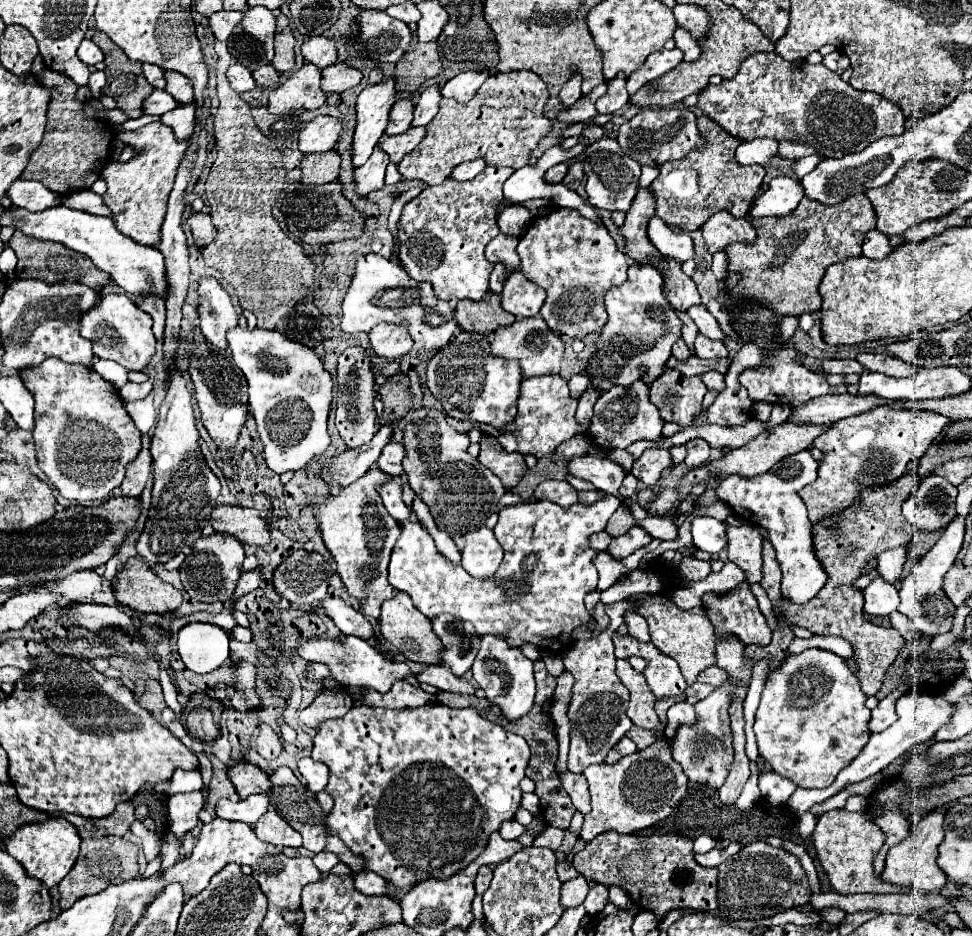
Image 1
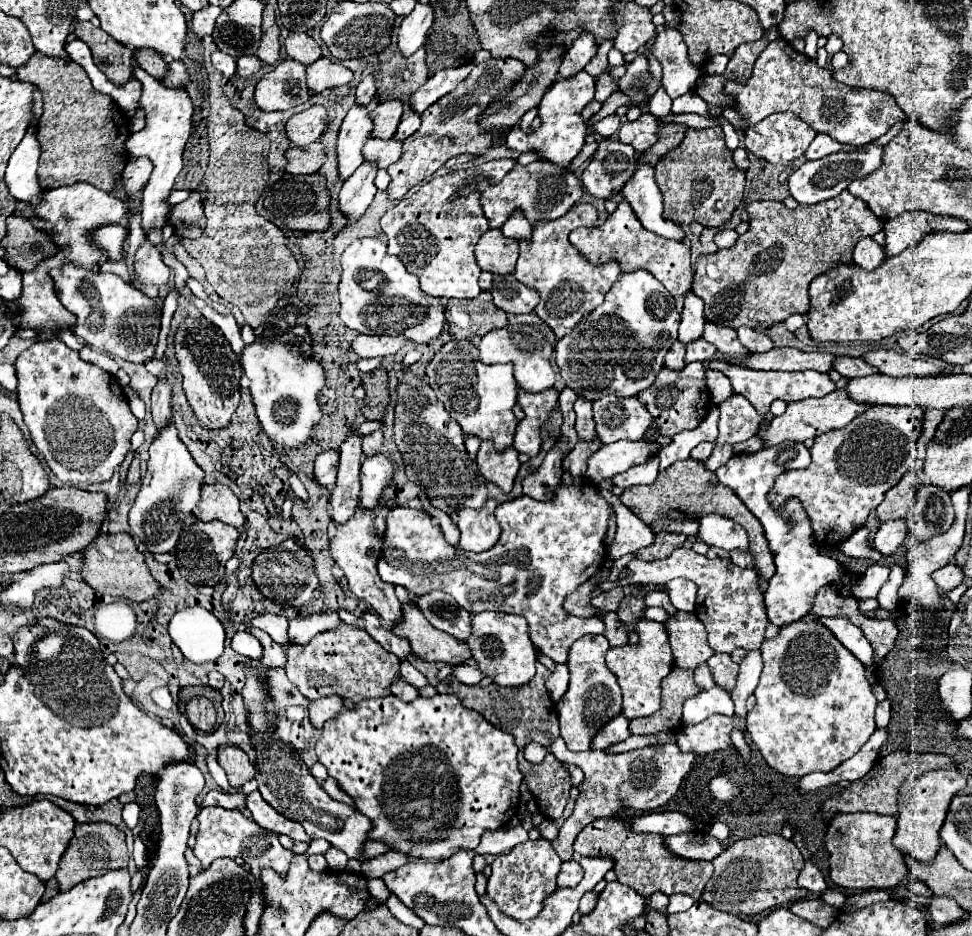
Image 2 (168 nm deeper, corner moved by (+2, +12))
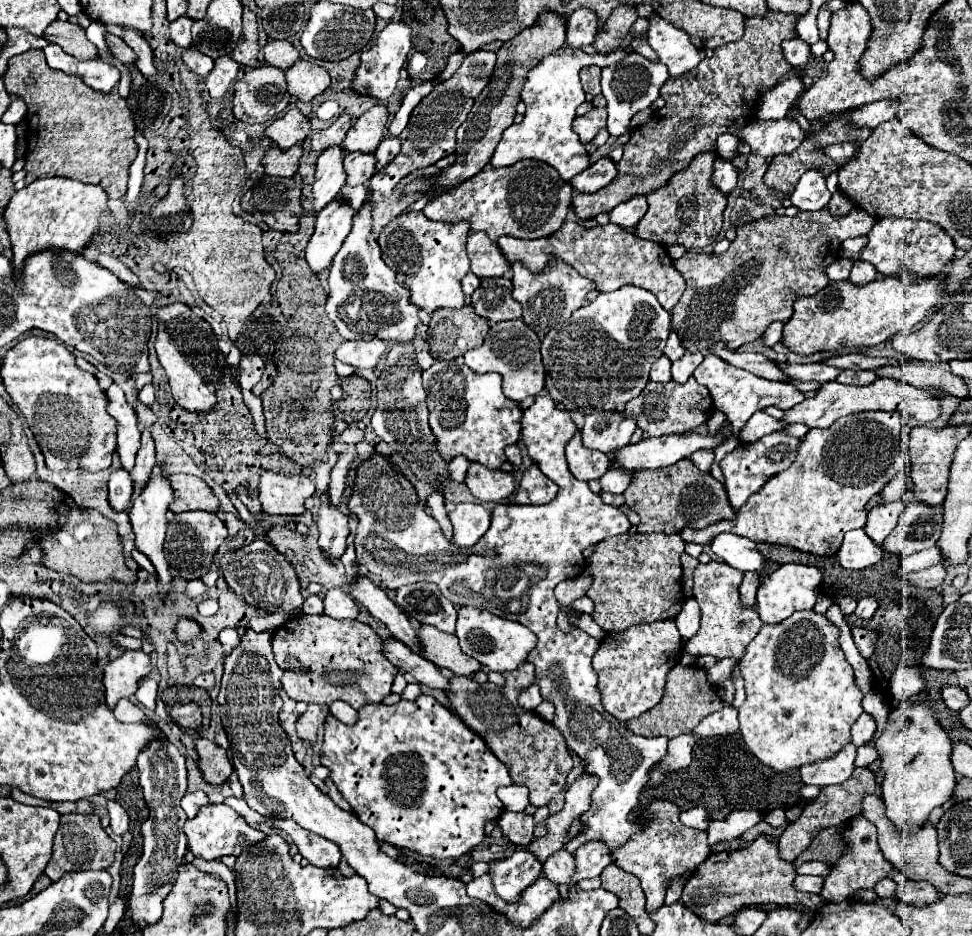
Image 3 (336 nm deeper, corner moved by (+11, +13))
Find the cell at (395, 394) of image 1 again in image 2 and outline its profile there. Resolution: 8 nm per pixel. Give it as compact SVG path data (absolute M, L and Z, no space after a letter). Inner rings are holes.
M377 368L363 376L363 388L367 392L365 406L361 408L367 420L383 420L387 404L389 404L389 374L383 368Z

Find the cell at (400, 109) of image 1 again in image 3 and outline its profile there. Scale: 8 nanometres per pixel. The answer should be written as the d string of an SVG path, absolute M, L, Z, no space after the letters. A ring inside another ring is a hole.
M376 105L370 111L366 111L348 129L346 139L342 143L342 149L346 153L352 153L352 151L374 153L376 147L378 147L378 143L380 143L380 139L384 137L386 119L388 119L388 111L382 105Z

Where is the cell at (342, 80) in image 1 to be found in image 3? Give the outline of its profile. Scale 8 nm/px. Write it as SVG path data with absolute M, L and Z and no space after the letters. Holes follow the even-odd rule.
M296 61L286 71L288 93L298 101L312 101L330 85L330 75L324 67L318 67L310 61Z

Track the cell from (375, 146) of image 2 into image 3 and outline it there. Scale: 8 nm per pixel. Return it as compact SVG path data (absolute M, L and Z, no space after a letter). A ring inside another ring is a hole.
M348 153L344 157L344 171L346 171L346 185L366 185L374 175L376 157L374 155L360 155Z

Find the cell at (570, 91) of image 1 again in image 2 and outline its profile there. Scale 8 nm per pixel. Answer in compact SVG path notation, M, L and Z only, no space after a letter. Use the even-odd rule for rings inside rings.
M583 32L573 44L571 48L563 54L563 62L561 62L561 70L559 76L561 78L571 78L577 72L581 72L589 60L597 54L597 44L593 40L593 36L589 36L587 32Z

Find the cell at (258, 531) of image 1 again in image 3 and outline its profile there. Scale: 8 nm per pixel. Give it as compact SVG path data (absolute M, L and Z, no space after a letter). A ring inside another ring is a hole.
M168 475L168 481L174 489L174 501L170 505L170 511L174 513L184 513L184 511L196 511L196 509L204 509L204 511L212 511L216 513L220 503L218 499L210 493L208 485L192 475Z

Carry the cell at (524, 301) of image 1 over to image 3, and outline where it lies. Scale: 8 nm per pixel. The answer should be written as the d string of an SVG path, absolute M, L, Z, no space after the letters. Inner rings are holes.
M506 277L482 279L480 287L470 297L474 311L490 323L522 317L522 307L512 299L512 281Z

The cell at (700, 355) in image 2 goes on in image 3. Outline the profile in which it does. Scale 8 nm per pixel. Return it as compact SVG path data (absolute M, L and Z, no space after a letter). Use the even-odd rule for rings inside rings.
M686 351L682 359L678 359L676 363L672 363L672 381L686 383L692 377L694 369L702 363L702 359L704 359L702 353L688 353Z

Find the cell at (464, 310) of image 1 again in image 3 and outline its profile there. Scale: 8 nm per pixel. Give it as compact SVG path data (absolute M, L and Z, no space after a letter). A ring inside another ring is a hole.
M464 305L462 309L436 309L432 313L432 319L428 323L428 345L430 345L430 355L434 359L440 359L440 361L452 361L452 359L458 359L462 357L466 351L470 349L476 349L482 345L484 337L488 335L490 331L490 325L486 319L480 319L474 311L472 311L472 305Z

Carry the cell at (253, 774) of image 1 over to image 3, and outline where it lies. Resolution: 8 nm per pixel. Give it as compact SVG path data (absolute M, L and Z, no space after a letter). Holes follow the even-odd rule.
M196 739L196 753L198 753L198 767L202 771L202 777L210 785L222 785L234 771L226 755L226 749L218 747L214 741Z

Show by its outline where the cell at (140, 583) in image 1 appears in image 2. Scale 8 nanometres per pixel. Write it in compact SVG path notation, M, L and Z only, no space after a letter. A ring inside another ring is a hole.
M99 534L95 542L89 548L85 548L83 558L85 558L85 564L81 568L83 580L101 594L123 596L133 602L145 602L149 598L157 598L163 592L161 584L151 576L147 568L145 556L137 550L129 534Z

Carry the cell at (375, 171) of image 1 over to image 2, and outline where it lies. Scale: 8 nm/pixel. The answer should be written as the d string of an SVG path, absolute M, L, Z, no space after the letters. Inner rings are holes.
M363 162L353 172L353 176L349 176L343 182L343 188L339 192L339 208L349 220L357 220L371 204L371 200L377 192L375 176L377 176L377 164Z

